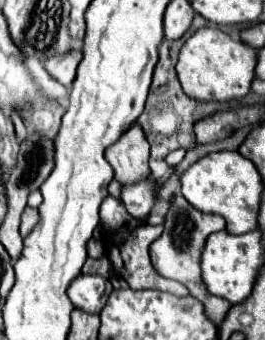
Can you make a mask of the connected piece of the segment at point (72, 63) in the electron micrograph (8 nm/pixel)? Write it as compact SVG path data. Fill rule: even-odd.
M71 49L69 53L61 53L57 57L49 57L45 61L45 69L51 73L51 77L55 77L59 83L63 83L65 87L71 87L77 65L81 61L81 51L79 49Z

